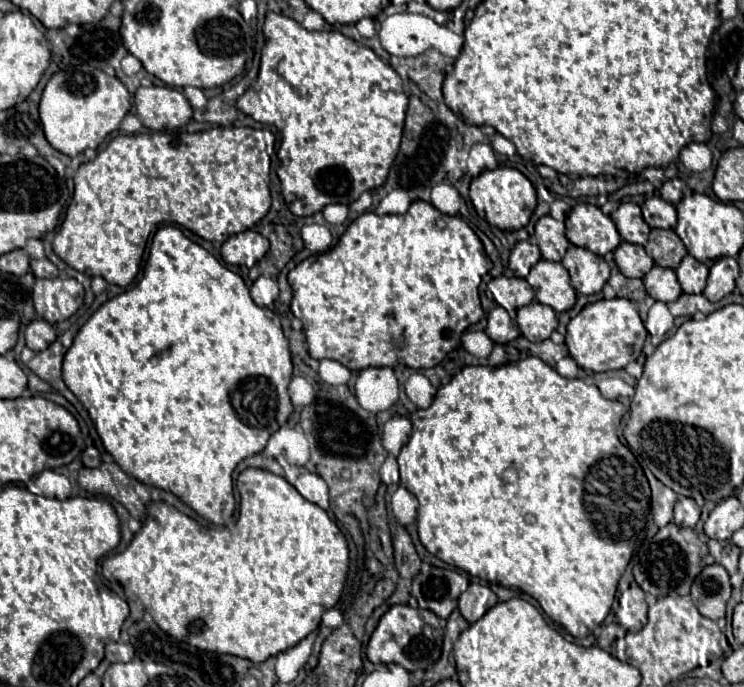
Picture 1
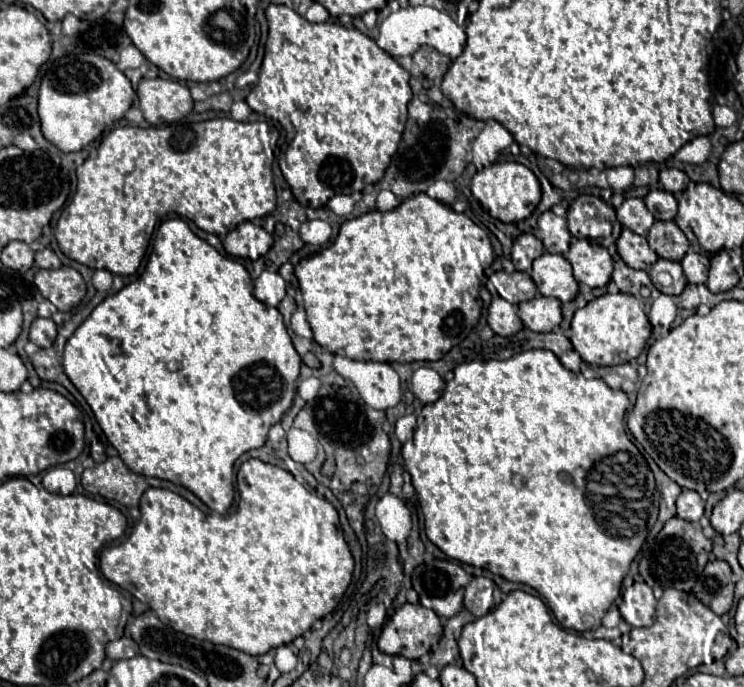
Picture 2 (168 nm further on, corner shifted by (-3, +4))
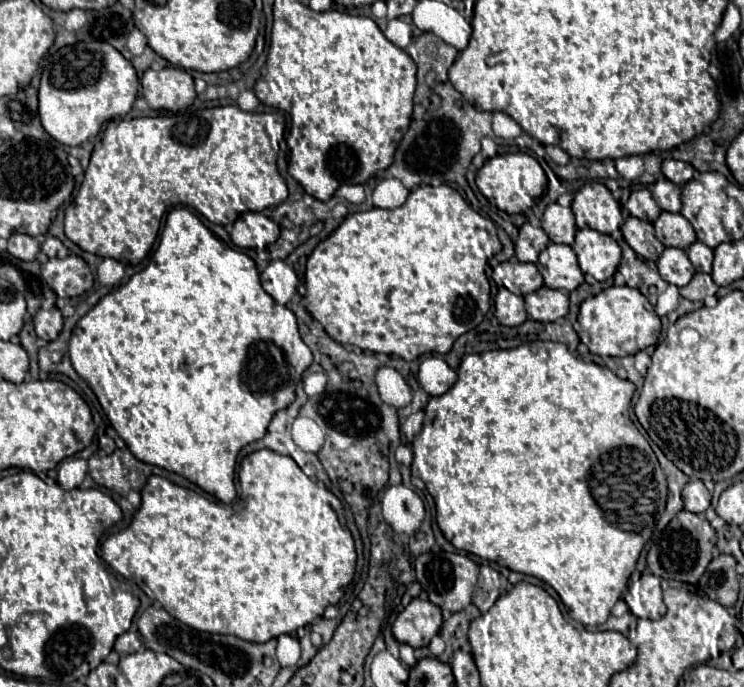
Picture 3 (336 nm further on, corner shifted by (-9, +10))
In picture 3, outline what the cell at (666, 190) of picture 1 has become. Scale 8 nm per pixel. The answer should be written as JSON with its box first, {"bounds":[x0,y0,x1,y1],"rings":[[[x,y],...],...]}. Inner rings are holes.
{"bounds":[663,160,695,186],"rings":[[[665,160],[663,162],[663,174],[673,182],[673,184],[679,184],[683,186],[685,182],[689,182],[695,174],[693,166],[687,164],[687,162],[681,162],[681,160]]]}

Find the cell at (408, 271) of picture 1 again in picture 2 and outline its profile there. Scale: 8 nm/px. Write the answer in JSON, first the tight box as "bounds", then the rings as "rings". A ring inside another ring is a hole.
{"bounds":[295,194,495,362],"rings":[[[417,194],[413,198],[403,200],[395,210],[389,212],[367,212],[359,218],[345,220],[339,228],[339,234],[333,244],[327,248],[319,250],[317,254],[303,258],[295,266],[295,276],[299,280],[299,290],[303,294],[303,306],[307,312],[307,322],[311,324],[315,342],[325,346],[331,354],[345,356],[351,360],[377,360],[377,362],[435,362],[441,360],[455,344],[465,340],[465,336],[475,328],[479,316],[481,316],[481,296],[479,296],[479,286],[481,286],[481,276],[487,266],[495,259],[493,246],[489,236],[465,214],[455,212],[451,206],[427,196],[427,194]]]}

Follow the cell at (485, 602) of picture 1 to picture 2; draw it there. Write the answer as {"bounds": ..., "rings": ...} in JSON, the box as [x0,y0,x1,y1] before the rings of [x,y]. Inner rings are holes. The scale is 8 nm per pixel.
{"bounds":[465,576,502,618],"rings":[[[477,576],[471,580],[471,584],[465,590],[465,608],[477,618],[485,616],[496,606],[494,595],[502,595],[495,582],[489,578]]]}

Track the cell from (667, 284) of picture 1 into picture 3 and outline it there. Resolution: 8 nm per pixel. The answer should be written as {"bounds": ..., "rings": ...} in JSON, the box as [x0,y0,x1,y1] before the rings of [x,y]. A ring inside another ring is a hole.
{"bounds":[657,248,695,286],"rings":[[[665,248],[665,252],[657,260],[659,274],[665,282],[675,286],[687,286],[695,274],[695,268],[691,266],[687,252],[679,248]]]}

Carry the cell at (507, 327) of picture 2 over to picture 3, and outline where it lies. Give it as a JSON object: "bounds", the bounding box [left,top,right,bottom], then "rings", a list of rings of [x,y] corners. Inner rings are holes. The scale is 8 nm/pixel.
{"bounds":[495,288,527,326],"rings":[[[505,288],[495,298],[495,316],[503,326],[519,326],[527,320],[523,296],[517,296]]]}

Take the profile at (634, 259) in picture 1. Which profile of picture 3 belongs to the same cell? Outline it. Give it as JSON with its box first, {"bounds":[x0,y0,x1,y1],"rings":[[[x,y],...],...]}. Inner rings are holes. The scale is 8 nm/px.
{"bounds":[621,216,665,262],"rings":[[[629,216],[621,226],[621,232],[625,236],[625,242],[645,260],[655,262],[665,250],[665,246],[655,238],[655,230],[651,222],[643,222],[639,218]]]}

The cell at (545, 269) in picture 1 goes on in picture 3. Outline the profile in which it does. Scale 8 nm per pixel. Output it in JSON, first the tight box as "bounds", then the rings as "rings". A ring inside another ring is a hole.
{"bounds":[537,242,583,292],"rings":[[[549,242],[549,246],[539,254],[537,268],[549,288],[571,292],[583,284],[583,274],[571,246]]]}

